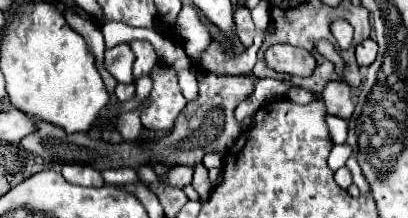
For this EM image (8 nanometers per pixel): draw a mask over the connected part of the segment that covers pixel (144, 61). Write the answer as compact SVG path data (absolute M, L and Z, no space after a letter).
M144 40L130 42L130 48L136 54L136 62L134 62L134 70L132 70L134 82L136 82L140 76L144 76L144 74L148 74L152 70L152 66L158 62L158 56L156 56L152 44L144 42Z

